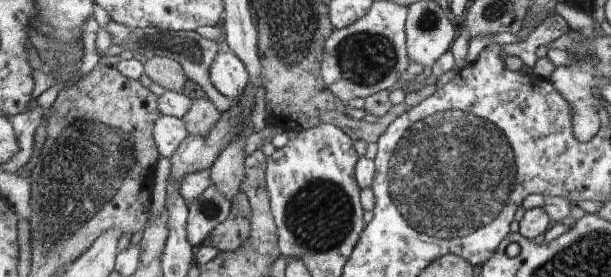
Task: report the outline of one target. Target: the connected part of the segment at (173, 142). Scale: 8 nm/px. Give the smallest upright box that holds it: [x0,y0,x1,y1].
[153,114,187,159]

